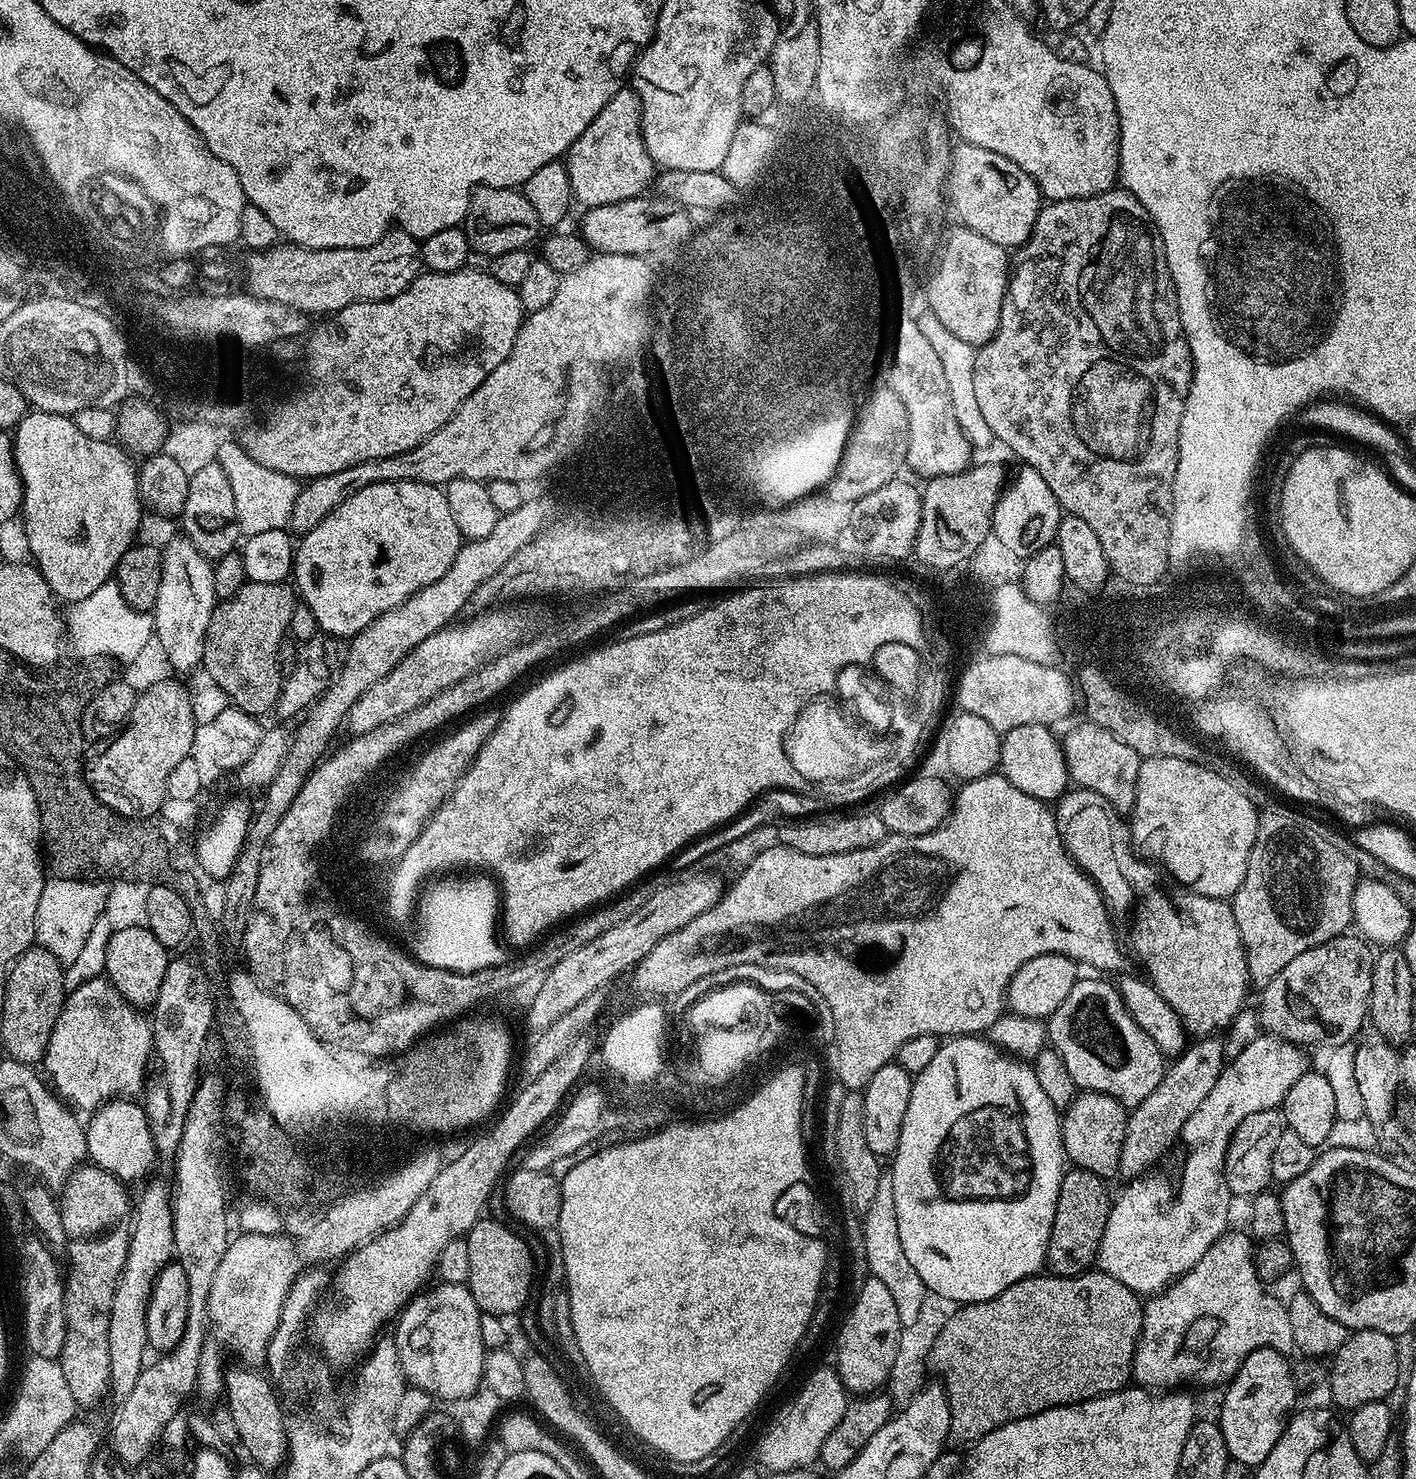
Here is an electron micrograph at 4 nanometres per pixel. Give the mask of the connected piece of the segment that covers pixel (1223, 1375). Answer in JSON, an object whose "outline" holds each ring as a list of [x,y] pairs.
{"outline":[[[1229,1230],[1218,1238],[1218,1242],[1214,1242],[1214,1246],[1210,1246],[1210,1250],[1206,1250],[1206,1254],[1202,1254],[1202,1258],[1198,1258],[1198,1262],[1191,1270],[1179,1276],[1177,1280],[1172,1281],[1163,1292],[1155,1293],[1144,1304],[1140,1341],[1136,1343],[1136,1353],[1134,1354],[1134,1362],[1132,1363],[1132,1380],[1139,1387],[1149,1390],[1176,1390],[1183,1385],[1180,1384],[1183,1380],[1188,1379],[1197,1380],[1200,1384],[1220,1384],[1219,1386],[1224,1386],[1236,1375],[1244,1359],[1254,1350],[1258,1350],[1259,1348],[1273,1348],[1274,1350],[1288,1354],[1296,1348],[1294,1334],[1290,1331],[1290,1318],[1288,1317],[1285,1301],[1283,1299],[1280,1301],[1278,1297],[1271,1296],[1267,1292],[1269,1289],[1266,1287],[1265,1282],[1261,1280],[1256,1269],[1255,1256],[1253,1237],[1244,1230]]]}

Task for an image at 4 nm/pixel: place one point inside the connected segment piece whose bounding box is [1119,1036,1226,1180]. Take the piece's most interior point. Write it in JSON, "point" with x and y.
{"point":[1154,1126]}

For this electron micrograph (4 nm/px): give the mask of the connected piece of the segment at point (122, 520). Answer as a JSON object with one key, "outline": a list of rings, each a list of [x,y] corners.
{"outline":[[[39,410],[29,411],[28,415],[22,418],[22,422],[16,425],[14,429],[14,451],[16,453],[16,469],[20,472],[20,482],[24,486],[22,519],[26,526],[26,538],[30,542],[31,559],[46,578],[53,597],[59,598],[61,601],[64,599],[64,602],[75,602],[82,598],[90,598],[90,594],[94,594],[94,590],[98,590],[98,586],[107,584],[113,579],[119,559],[126,554],[128,548],[137,539],[142,515],[142,503],[137,484],[138,472],[134,464],[132,468],[131,462],[128,461],[127,454],[129,455],[129,453],[119,443],[86,438],[86,434],[82,434],[82,430],[78,430],[75,419],[71,416],[59,416],[53,412]]]}

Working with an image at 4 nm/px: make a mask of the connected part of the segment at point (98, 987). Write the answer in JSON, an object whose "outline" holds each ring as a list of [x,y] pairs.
{"outline":[[[99,978],[90,980],[84,985],[78,986],[77,989],[69,991],[64,997],[64,1005],[62,1006],[62,1014],[58,1014],[58,1022],[54,1022],[54,1034],[50,1034],[50,1042],[48,1049],[42,1061],[42,1068],[48,1071],[46,1073],[47,1079],[50,1081],[51,1087],[54,1089],[56,1096],[64,1102],[64,1104],[71,1106],[73,1109],[88,1108],[87,1110],[95,1110],[101,1104],[107,1104],[109,1100],[117,1098],[136,1098],[145,1091],[146,1077],[144,1078],[144,1071],[148,1068],[148,1059],[152,1060],[154,1056],[153,1043],[153,1025],[150,1023],[149,1017],[132,1004],[114,987],[106,978]]]}

